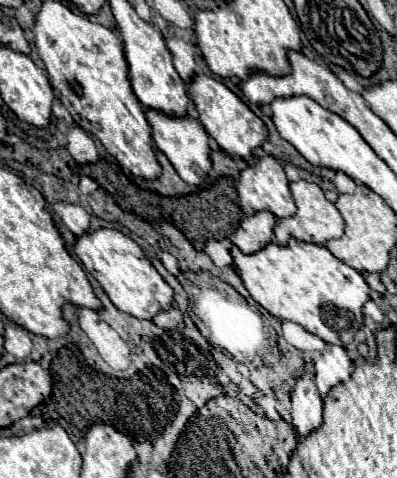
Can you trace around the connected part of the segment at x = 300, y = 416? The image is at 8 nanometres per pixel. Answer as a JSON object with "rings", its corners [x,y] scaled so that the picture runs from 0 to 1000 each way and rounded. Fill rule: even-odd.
{"rings":[[[768,778],[748,791],[733,828],[733,887],[743,891],[748,908],[768,912],[809,891],[809,862],[814,862],[814,833],[793,808],[793,782]]]}

